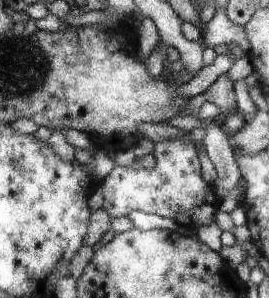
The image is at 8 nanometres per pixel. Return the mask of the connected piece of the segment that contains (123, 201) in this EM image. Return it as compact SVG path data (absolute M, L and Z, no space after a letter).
M186 132L183 139L170 138L155 144L153 156L156 158L155 168L152 170L142 169L140 171L127 169L121 165L115 165L112 173L105 179L100 180L97 185L99 207L106 210L110 218L128 216L134 211L143 211L160 217L167 217L174 220L184 231L195 233L201 225L215 222L217 213L217 200L215 200L215 184L205 184L201 178L201 162L197 156L197 146L191 138L191 134Z

